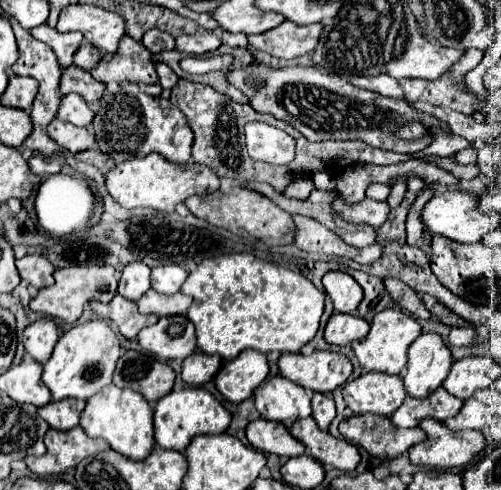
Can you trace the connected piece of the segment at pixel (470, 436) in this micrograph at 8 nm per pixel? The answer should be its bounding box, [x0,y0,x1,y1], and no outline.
[409,418,485,470]

